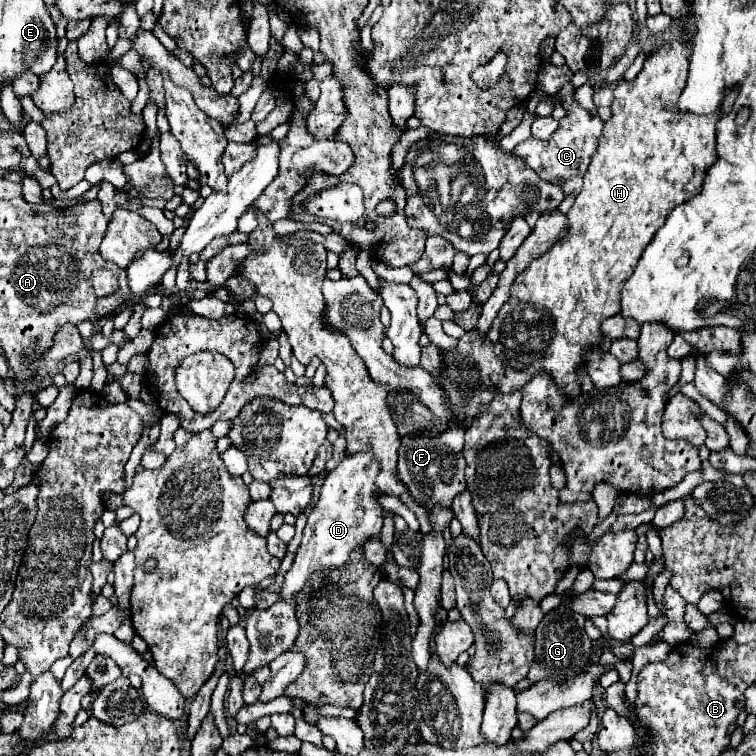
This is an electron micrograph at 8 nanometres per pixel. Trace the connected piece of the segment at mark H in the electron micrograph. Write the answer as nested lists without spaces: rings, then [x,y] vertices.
[[[672,40],[646,58],[642,72],[634,80],[620,80],[614,86],[612,116],[604,124],[598,150],[584,174],[584,188],[568,210],[566,236],[516,276],[510,298],[484,338],[476,330],[466,332],[454,350],[444,352],[444,370],[438,376],[438,384],[450,396],[456,424],[466,418],[466,426],[470,426],[478,412],[478,402],[492,400],[490,386],[500,392],[512,392],[540,370],[548,370],[564,394],[574,396],[580,392],[574,370],[582,364],[582,348],[598,346],[608,350],[610,340],[602,336],[600,322],[620,312],[622,286],[634,272],[644,248],[664,224],[668,212],[700,192],[706,168],[716,162],[718,116],[698,116],[678,108],[680,92],[688,80],[688,52],[692,52],[690,40]]]

